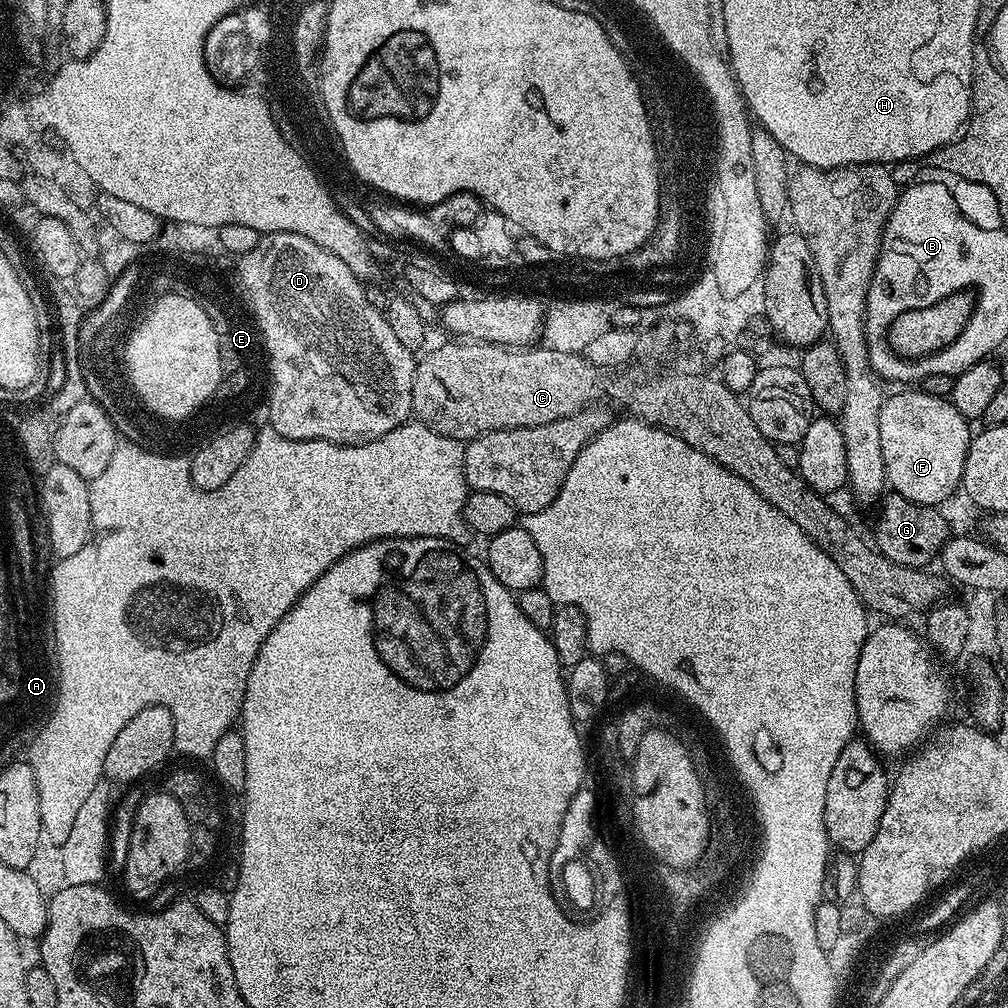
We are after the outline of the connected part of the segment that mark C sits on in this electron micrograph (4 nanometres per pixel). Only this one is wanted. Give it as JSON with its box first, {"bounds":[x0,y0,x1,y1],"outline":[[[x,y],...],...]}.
{"bounds":[412,338,941,618],"outline":[[[467,338],[449,339],[449,344],[440,344],[425,360],[421,359],[416,366],[414,386],[412,387],[412,410],[415,419],[425,424],[443,436],[449,436],[461,442],[475,440],[476,437],[487,432],[497,432],[507,428],[529,428],[530,426],[546,426],[546,422],[558,422],[558,418],[566,418],[575,412],[597,403],[600,392],[609,396],[616,404],[625,404],[631,415],[638,420],[645,420],[648,424],[667,428],[676,436],[687,440],[690,446],[706,454],[714,462],[718,462],[726,470],[738,474],[770,506],[782,510],[798,530],[802,530],[815,542],[825,554],[846,574],[846,582],[854,586],[858,598],[864,603],[869,613],[876,612],[880,618],[904,618],[912,616],[915,612],[923,613],[941,599],[940,584],[928,573],[928,570],[907,568],[898,562],[890,562],[871,543],[868,544],[848,525],[844,516],[839,516],[825,497],[815,492],[804,481],[799,471],[785,466],[776,453],[776,445],[767,440],[754,426],[754,418],[750,418],[746,405],[742,402],[733,402],[732,395],[721,388],[721,384],[702,380],[700,377],[691,377],[687,372],[665,371],[665,376],[648,376],[645,380],[631,380],[628,376],[607,376],[600,372],[596,364],[587,360],[587,355],[579,352],[562,353],[561,350],[546,349],[543,346],[529,346],[515,348],[509,344],[491,344],[486,340],[469,340]]]}

